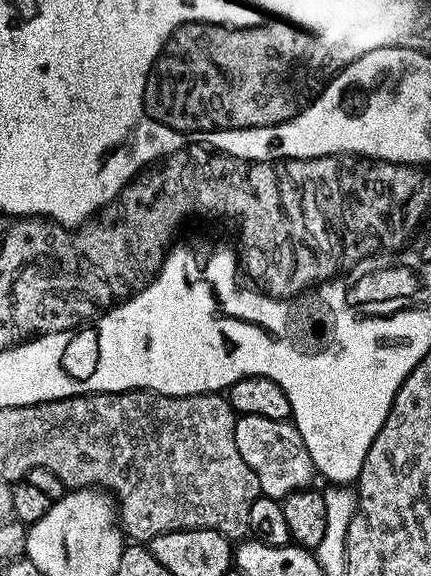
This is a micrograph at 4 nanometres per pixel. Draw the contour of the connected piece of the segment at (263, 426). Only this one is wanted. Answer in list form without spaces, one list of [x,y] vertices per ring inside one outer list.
[[[263,415],[238,416],[235,423],[235,447],[239,447],[239,455],[243,455],[247,467],[255,471],[261,484],[262,497],[281,501],[287,495],[308,489],[314,484],[311,451],[307,451],[307,443],[303,443],[303,435],[299,435],[292,420],[263,419]]]

